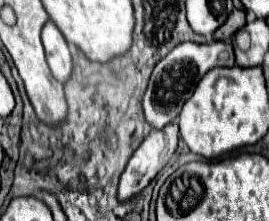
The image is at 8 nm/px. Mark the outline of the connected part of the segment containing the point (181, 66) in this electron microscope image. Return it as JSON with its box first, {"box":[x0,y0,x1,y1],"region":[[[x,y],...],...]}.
{"box":[143,42,233,130],"region":[[[181,42],[177,44],[163,60],[159,60],[153,68],[153,74],[149,78],[147,90],[143,94],[143,114],[145,120],[151,124],[151,128],[161,130],[167,124],[177,122],[179,112],[183,108],[183,94],[191,92],[197,82],[215,66],[233,66],[233,46],[225,42],[209,42],[209,44],[195,44],[195,42]]]}

